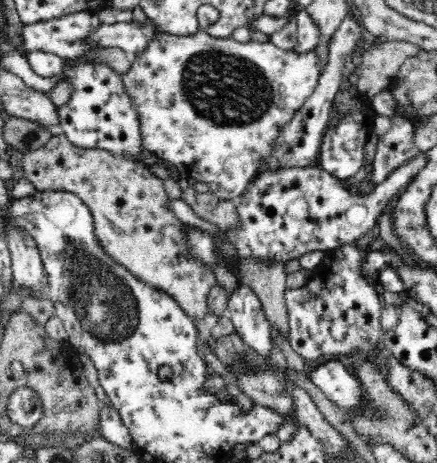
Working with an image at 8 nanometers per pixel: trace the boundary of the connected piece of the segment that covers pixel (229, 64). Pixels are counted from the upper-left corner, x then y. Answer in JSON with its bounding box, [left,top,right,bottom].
[122,31,323,201]

